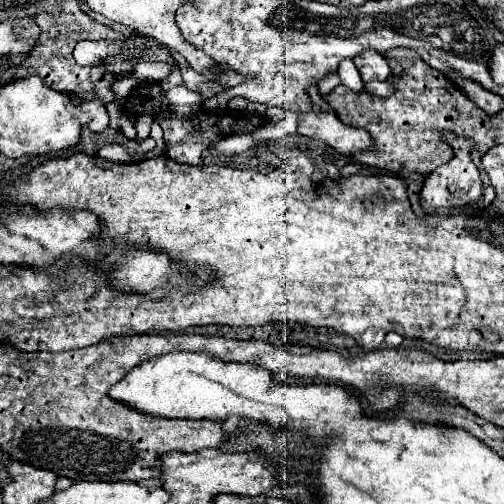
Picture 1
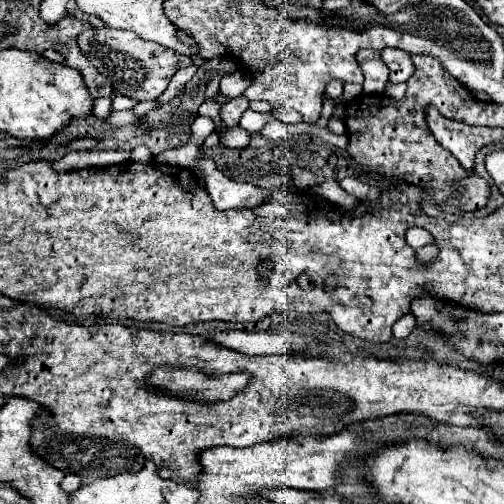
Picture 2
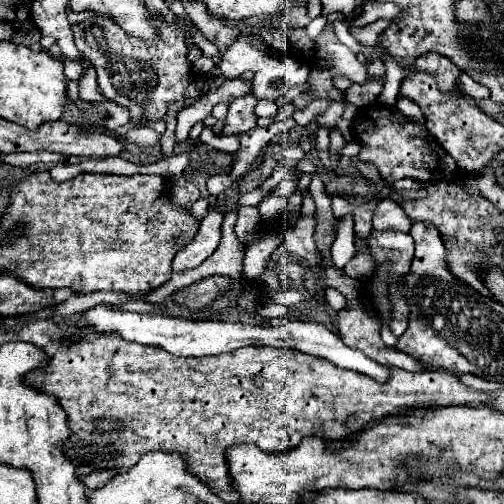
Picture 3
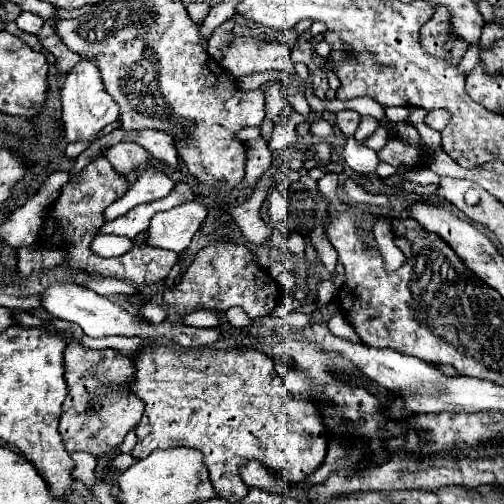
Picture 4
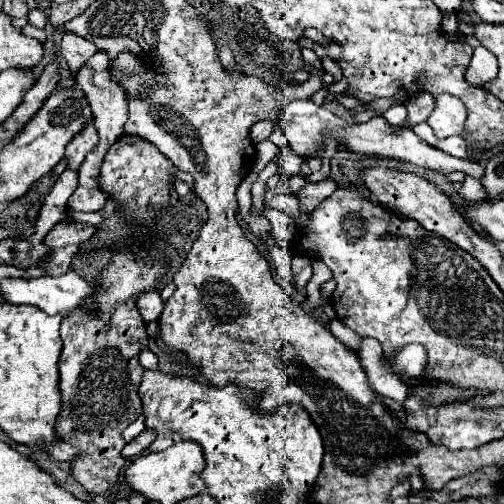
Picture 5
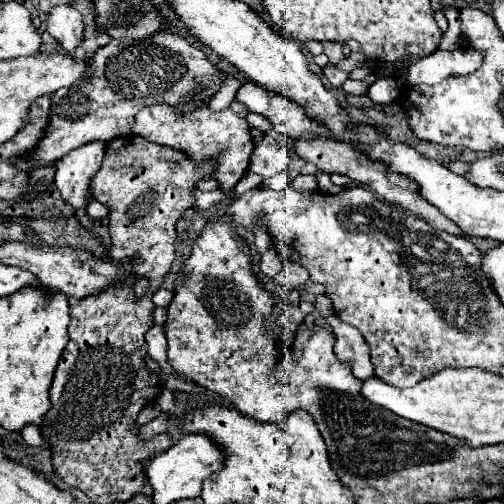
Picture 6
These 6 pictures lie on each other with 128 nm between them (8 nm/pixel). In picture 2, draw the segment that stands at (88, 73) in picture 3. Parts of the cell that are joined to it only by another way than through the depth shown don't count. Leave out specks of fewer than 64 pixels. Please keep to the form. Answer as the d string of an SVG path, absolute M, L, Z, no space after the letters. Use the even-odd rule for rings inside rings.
M117 94L113 96L112 110L113 111L131 110L138 103L139 102L135 99L129 98L121 94Z

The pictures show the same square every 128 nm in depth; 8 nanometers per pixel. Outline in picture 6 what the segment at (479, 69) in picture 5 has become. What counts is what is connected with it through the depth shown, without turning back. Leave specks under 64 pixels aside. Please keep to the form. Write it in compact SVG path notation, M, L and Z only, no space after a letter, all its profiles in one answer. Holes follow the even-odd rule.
M458 48L452 52L438 50L432 56L424 56L418 62L410 64L406 80L410 86L420 86L420 84L436 84L448 76L466 76L476 72L482 66L484 56L480 50L472 48Z

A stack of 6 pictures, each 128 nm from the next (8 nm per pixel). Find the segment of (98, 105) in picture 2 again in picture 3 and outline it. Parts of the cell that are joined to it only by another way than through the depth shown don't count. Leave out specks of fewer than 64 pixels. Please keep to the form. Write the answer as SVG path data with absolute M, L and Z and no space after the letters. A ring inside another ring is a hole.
M66 58L66 66L64 66L64 74L67 78L79 82L83 74L83 68L75 61Z

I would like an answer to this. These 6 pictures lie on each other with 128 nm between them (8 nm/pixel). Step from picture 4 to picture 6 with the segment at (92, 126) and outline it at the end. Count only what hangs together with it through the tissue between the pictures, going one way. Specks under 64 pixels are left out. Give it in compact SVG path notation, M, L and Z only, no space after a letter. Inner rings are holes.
M54 6L46 16L48 32L60 42L66 52L74 52L84 40L82 14L70 6ZM100 140L82 144L80 148L68 152L64 158L56 162L56 180L62 198L74 206L76 210L84 210L90 194L90 180L100 168L100 160L104 158L106 144Z

